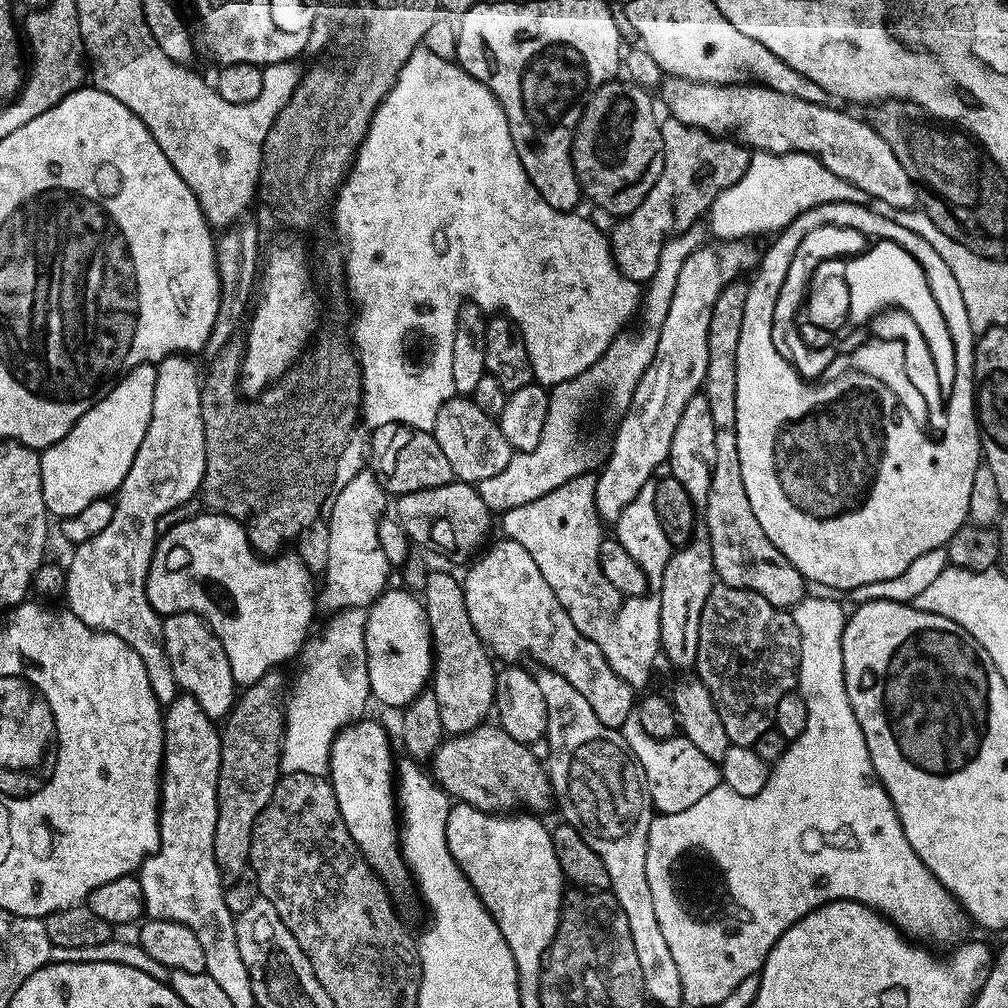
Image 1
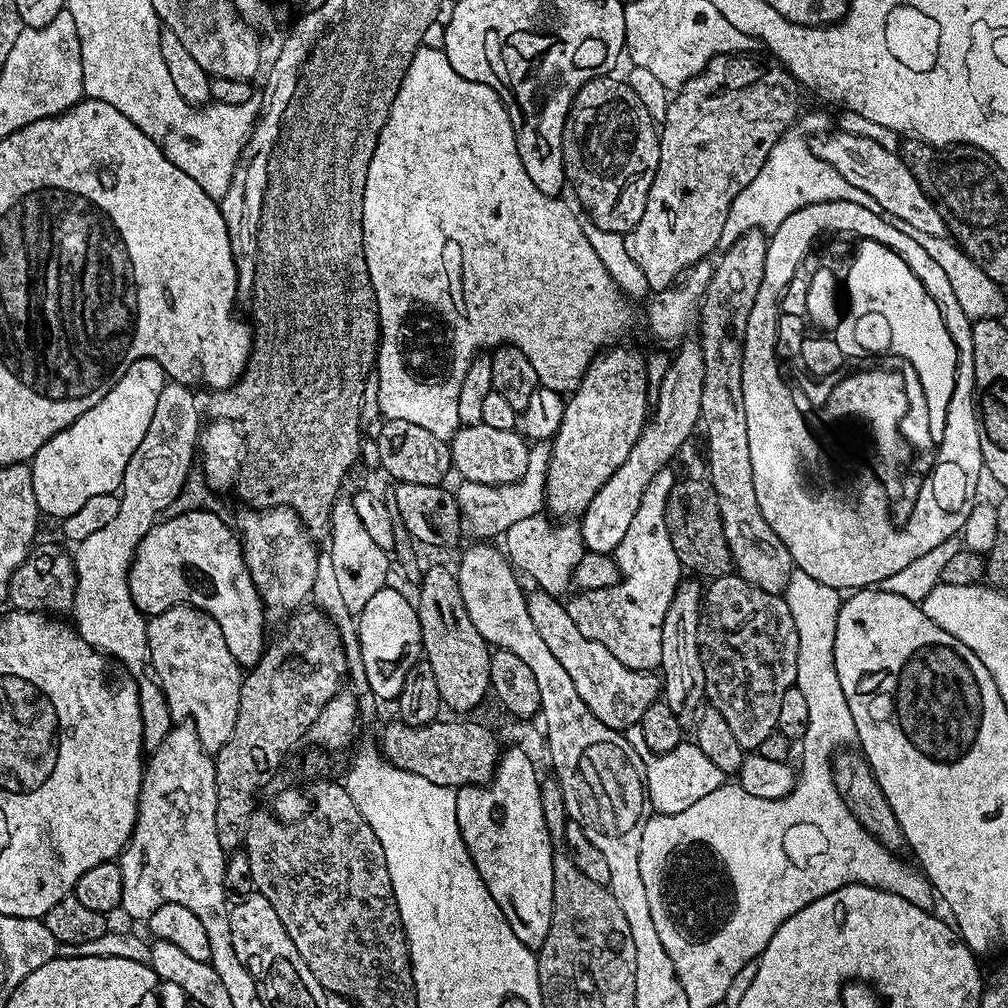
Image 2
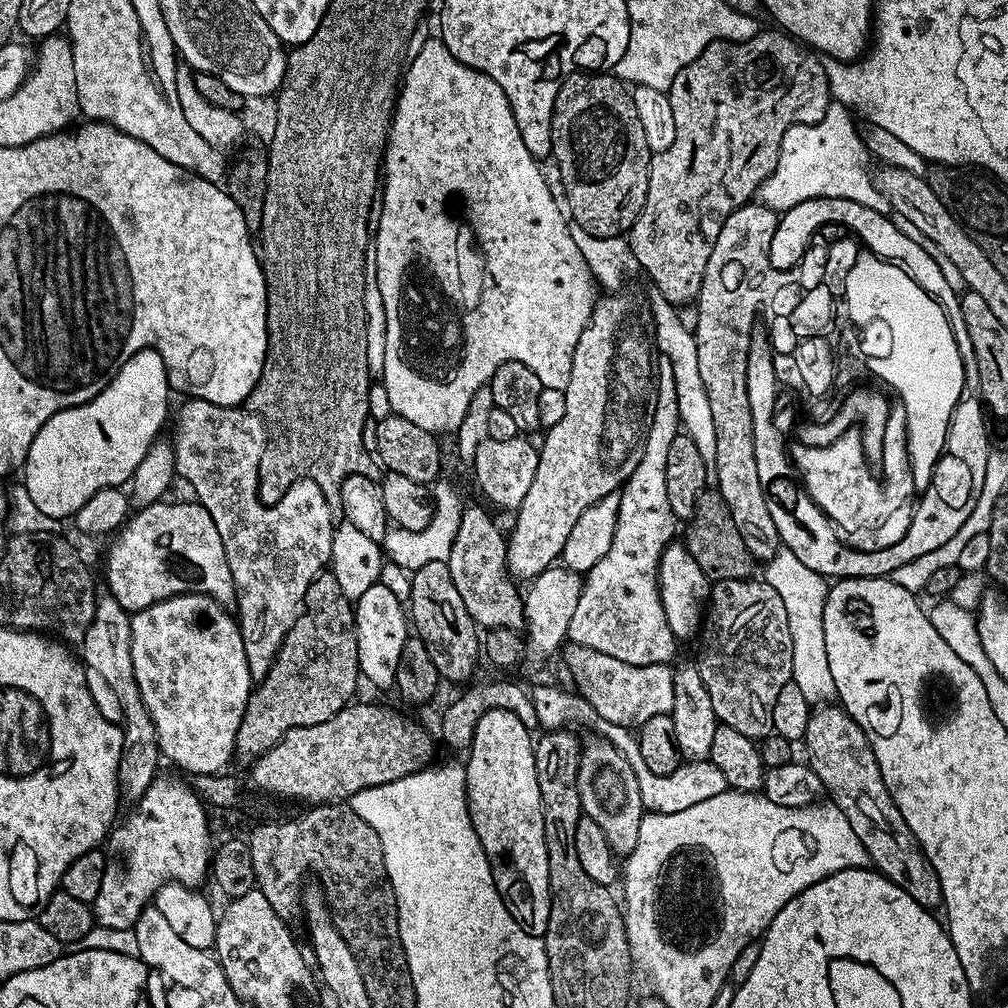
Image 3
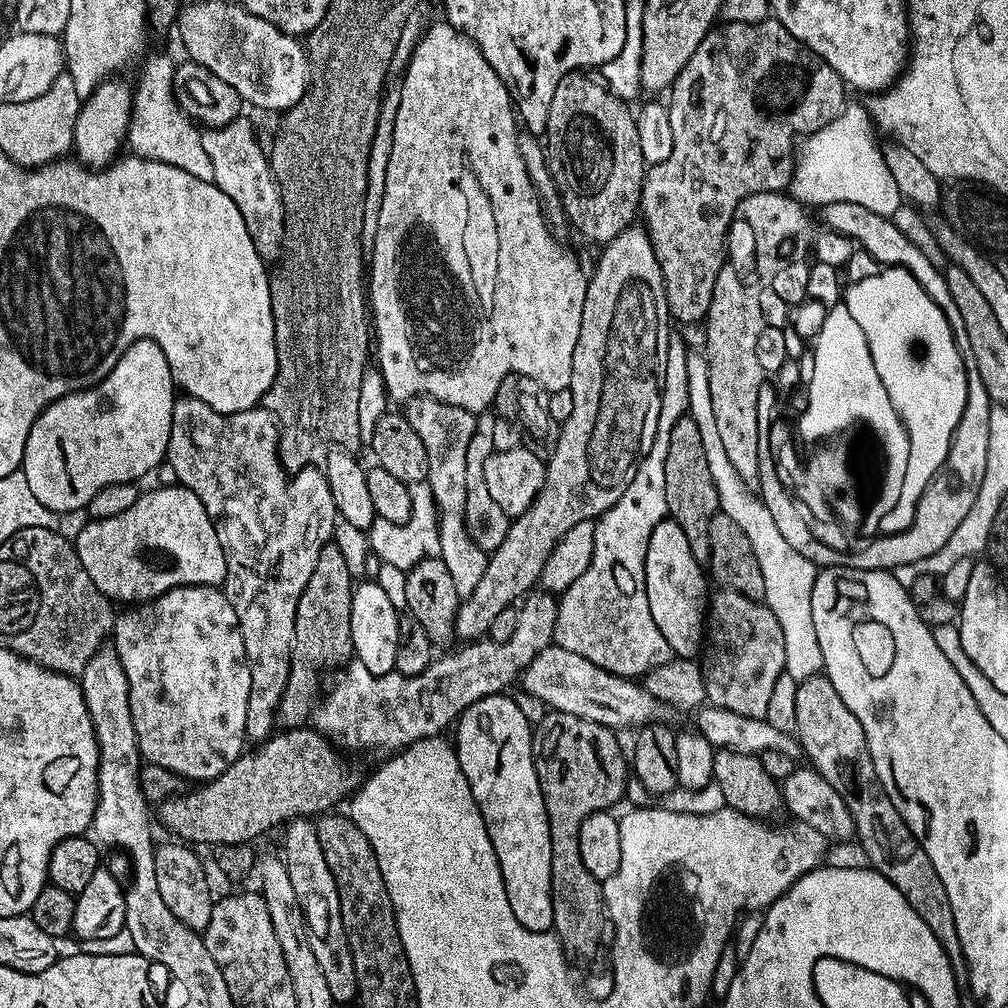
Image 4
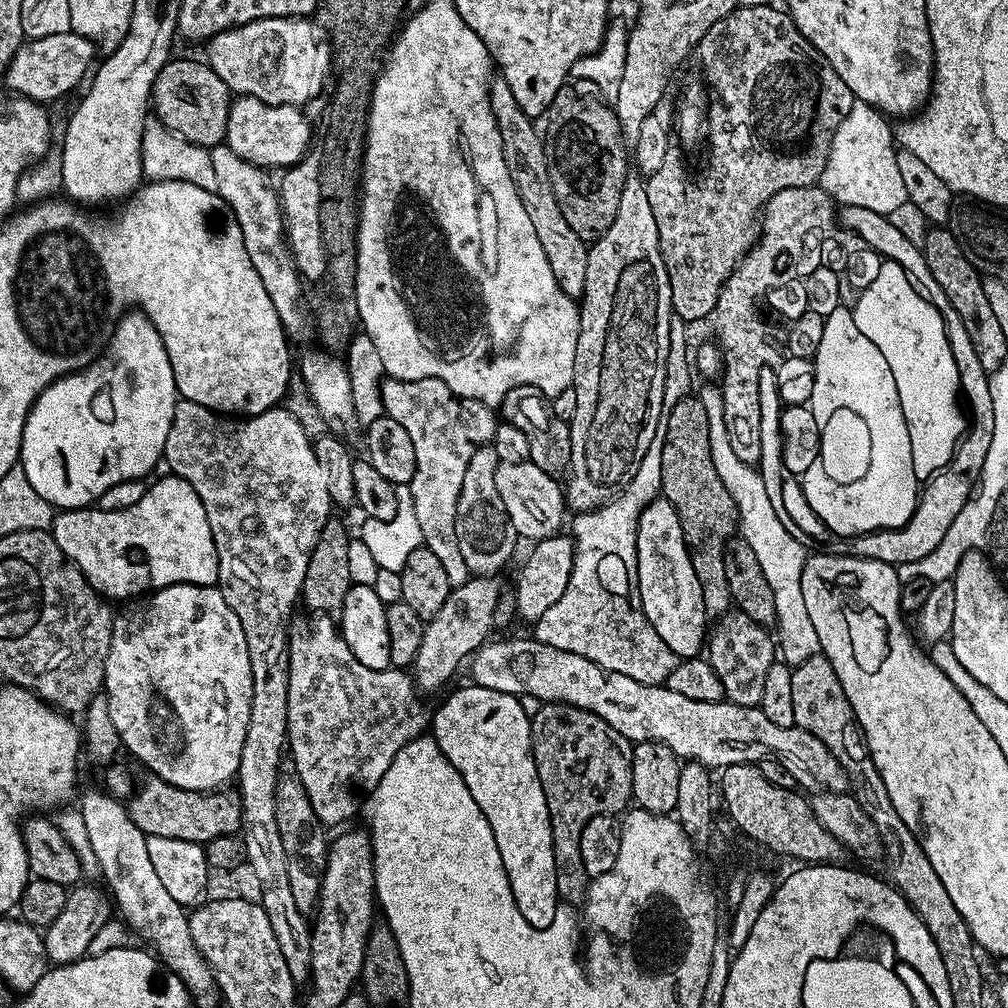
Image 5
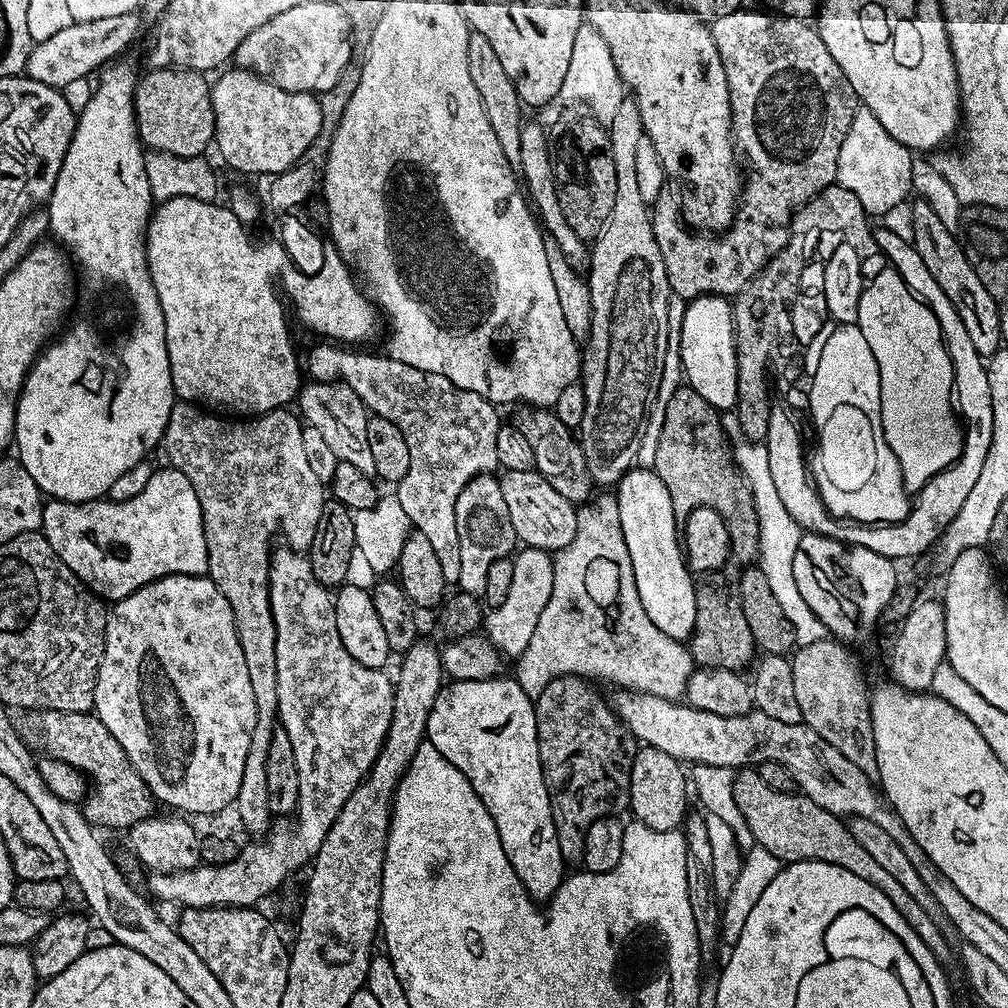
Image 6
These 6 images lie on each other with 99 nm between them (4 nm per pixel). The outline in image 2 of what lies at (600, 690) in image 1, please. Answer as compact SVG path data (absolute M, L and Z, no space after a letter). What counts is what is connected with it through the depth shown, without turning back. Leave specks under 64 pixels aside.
M533 591L527 593L530 618L534 618L534 626L538 626L538 634L542 634L554 658L558 658L566 674L570 674L578 694L582 694L582 702L590 706L590 714L594 714L598 722L617 730L637 727L642 714L646 714L646 706L661 699L661 681L652 672L636 672L630 666L622 666L602 642L586 638L583 628L576 625L576 616L568 613L555 595Z

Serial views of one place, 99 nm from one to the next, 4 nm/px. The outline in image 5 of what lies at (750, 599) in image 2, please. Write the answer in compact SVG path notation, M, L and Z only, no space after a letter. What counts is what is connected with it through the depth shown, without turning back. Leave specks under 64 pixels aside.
M737 608L718 618L713 625L706 640L706 659L714 674L718 674L718 682L722 682L724 700L727 703L755 708L761 703L760 699L765 699L764 685L773 675L772 662L778 654L775 639L767 632L769 631L763 625L747 618Z

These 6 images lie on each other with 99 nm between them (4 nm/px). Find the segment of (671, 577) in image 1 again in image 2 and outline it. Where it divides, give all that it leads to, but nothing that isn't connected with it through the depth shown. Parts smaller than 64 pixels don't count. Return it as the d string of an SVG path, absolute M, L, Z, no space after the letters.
M696 578L681 579L670 602L670 610L666 610L666 618L662 622L662 662L658 669L662 677L662 699L670 706L670 710L674 710L682 726L691 725L706 704L706 674L704 663L699 658L698 644L702 605L702 584L700 586L699 583L701 581Z

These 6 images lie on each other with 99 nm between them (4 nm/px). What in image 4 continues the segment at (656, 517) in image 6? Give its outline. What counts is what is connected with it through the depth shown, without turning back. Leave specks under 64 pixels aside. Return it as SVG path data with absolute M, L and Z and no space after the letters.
M666 518L658 522L658 526L654 526L650 542L646 546L644 581L646 598L650 602L650 618L654 618L654 626L662 630L662 638L666 638L673 657L699 657L705 637L710 580L702 564L691 553L690 543L676 520Z

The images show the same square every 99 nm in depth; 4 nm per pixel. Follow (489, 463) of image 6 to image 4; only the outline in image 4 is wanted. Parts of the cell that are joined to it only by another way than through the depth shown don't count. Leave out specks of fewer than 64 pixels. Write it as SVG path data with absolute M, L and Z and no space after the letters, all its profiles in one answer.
M414 396L406 404L406 415L410 426L418 430L422 446L426 446L428 479L426 481L436 503L436 515L440 529L440 560L446 562L450 578L454 578L454 590L460 597L472 595L474 586L482 582L482 574L488 566L489 553L481 550L470 538L464 525L466 514L466 446L474 438L476 416L458 406L436 400L432 396Z

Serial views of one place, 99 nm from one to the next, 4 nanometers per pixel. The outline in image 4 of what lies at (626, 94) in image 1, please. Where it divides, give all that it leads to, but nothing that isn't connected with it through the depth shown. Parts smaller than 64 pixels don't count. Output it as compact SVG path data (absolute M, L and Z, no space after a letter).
M577 70L575 72L567 72L562 78L562 82L558 82L558 90L554 90L554 98L550 98L550 114L548 115L548 131L546 133L546 155L548 157L548 167L552 170L556 188L560 192L560 201L564 203L564 215L567 223L569 225L573 224L586 239L593 240L597 246L603 246L614 238L618 238L618 234L622 234L622 230L633 227L635 220L632 219L635 216L637 219L640 212L640 191L644 185L646 165L642 158L642 142L638 142L638 126L636 125L633 109L628 109L596 75L597 73L592 70Z

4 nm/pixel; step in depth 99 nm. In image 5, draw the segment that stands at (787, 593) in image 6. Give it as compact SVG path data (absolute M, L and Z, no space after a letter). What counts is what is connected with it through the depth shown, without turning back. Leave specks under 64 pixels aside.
M708 382L698 398L706 410L706 422L710 425L710 458L714 458L714 470L718 470L718 478L722 478L722 486L734 498L739 535L754 550L758 563L766 574L766 582L770 582L770 590L774 590L776 612L776 634L778 652L788 666L806 662L807 658L821 653L818 634L814 631L814 622L806 612L806 602L802 595L802 570L806 559L806 548L782 526L782 518L778 518L778 510L774 510L770 498L766 495L766 486L762 482L759 471L753 465L742 462L738 454L734 454L730 446L730 433L726 431L726 410L722 406L720 385Z

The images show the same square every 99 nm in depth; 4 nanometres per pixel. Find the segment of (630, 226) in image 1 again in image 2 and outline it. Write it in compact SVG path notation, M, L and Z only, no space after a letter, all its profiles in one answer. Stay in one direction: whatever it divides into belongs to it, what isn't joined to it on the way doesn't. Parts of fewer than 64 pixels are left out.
M735 52L715 56L668 101L666 118L659 129L660 161L646 198L646 210L642 210L638 226L623 233L626 254L630 254L638 270L646 274L646 282L653 293L673 287L699 260L717 251L722 226L726 224L726 214L734 198L754 182L758 170L762 170L766 158L770 158L770 150L774 150L776 143L791 129L788 127L795 122L796 115L797 120L801 115L801 85L775 56L760 55Z

